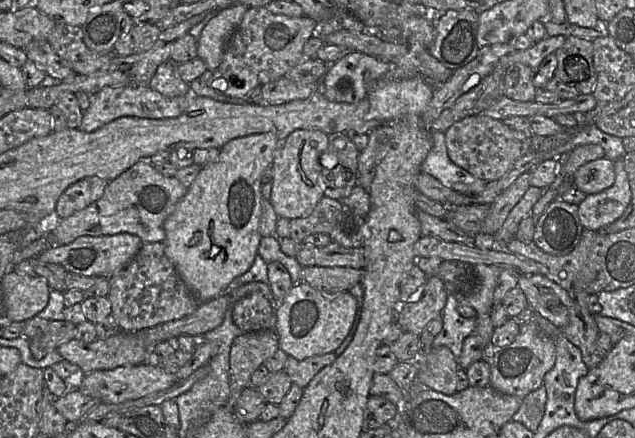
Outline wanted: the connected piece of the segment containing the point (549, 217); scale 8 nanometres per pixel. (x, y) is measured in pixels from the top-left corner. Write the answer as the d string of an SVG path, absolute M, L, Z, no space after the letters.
M560 198L553 200L536 222L533 242L553 255L566 255L579 243L584 227L578 217L578 205Z

